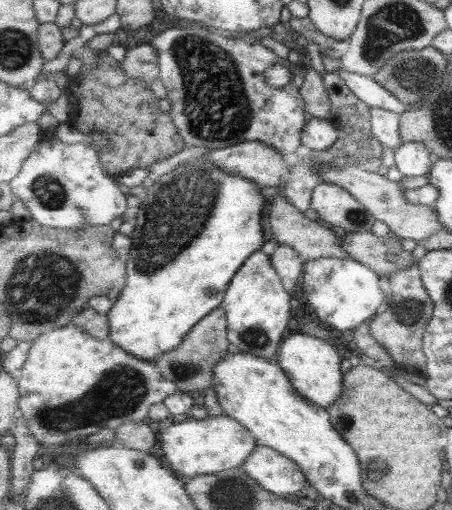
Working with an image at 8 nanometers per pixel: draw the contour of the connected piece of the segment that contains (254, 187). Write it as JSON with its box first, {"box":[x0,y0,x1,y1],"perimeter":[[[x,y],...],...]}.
{"box":[108,157,268,362],"perimeter":[[[206,157],[179,164],[169,174],[153,178],[146,185],[146,197],[136,213],[134,232],[130,235],[132,249],[123,258],[127,265],[126,286],[108,315],[111,341],[151,362],[181,346],[194,326],[222,304],[238,270],[266,243],[262,225],[266,203],[268,199],[260,184],[230,174]]]}

